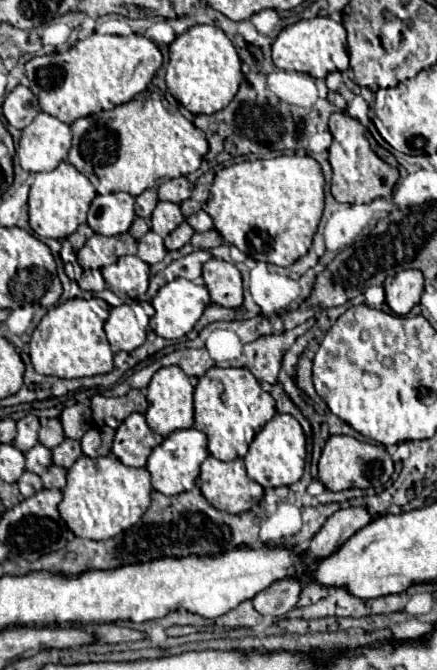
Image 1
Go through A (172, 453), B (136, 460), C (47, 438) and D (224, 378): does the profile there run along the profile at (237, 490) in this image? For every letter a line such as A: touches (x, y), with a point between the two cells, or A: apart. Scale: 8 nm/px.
A: touches (199, 469)
B: apart
C: apart
D: touches (224, 460)

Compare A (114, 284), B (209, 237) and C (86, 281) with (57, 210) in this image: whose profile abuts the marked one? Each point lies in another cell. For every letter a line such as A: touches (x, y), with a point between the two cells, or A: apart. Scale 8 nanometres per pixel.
A: apart
B: apart
C: apart

